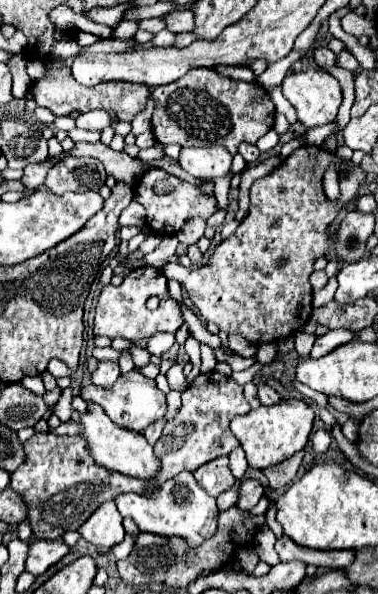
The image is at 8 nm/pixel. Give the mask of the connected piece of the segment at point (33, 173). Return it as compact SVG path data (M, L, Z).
M60 155L60 157L48 157L46 161L42 161L42 163L38 163L38 165L28 165L28 167L24 169L24 175L22 175L22 183L26 185L26 189L28 189L28 191L36 191L38 187L42 187L44 179L46 179L46 173L48 173L60 159L62 159L62 155Z

